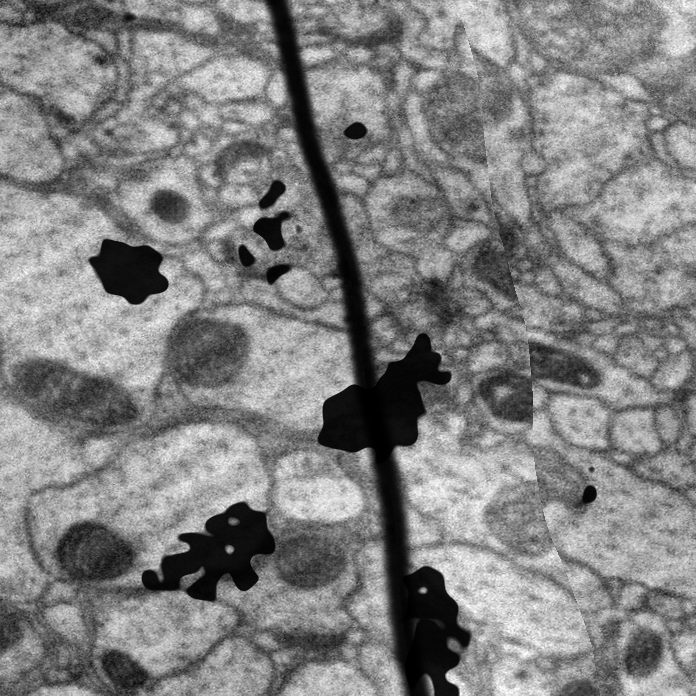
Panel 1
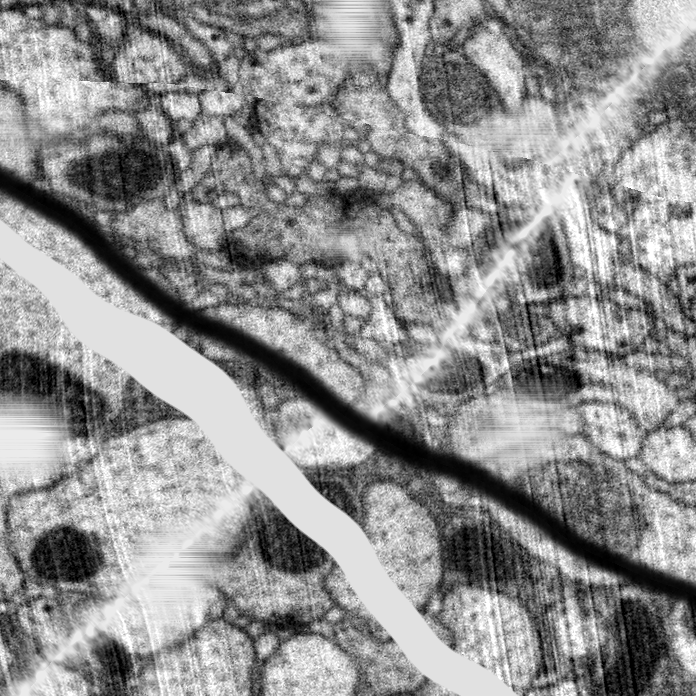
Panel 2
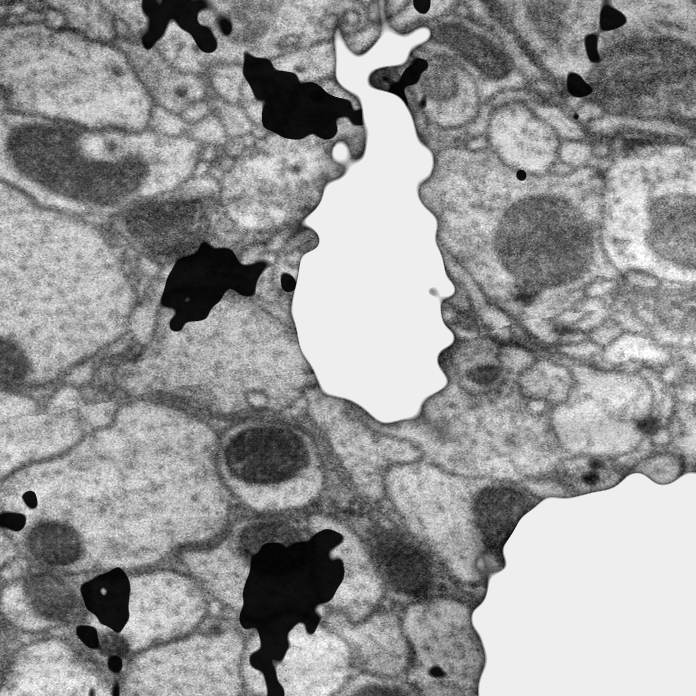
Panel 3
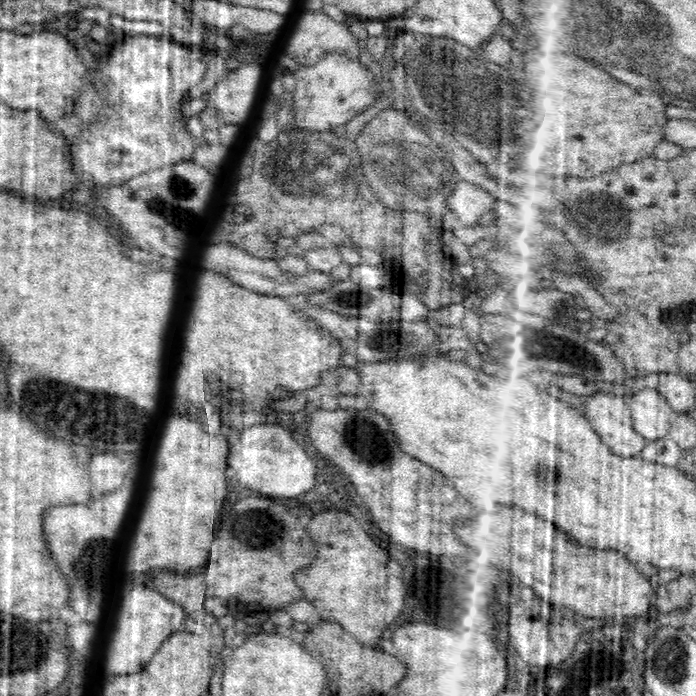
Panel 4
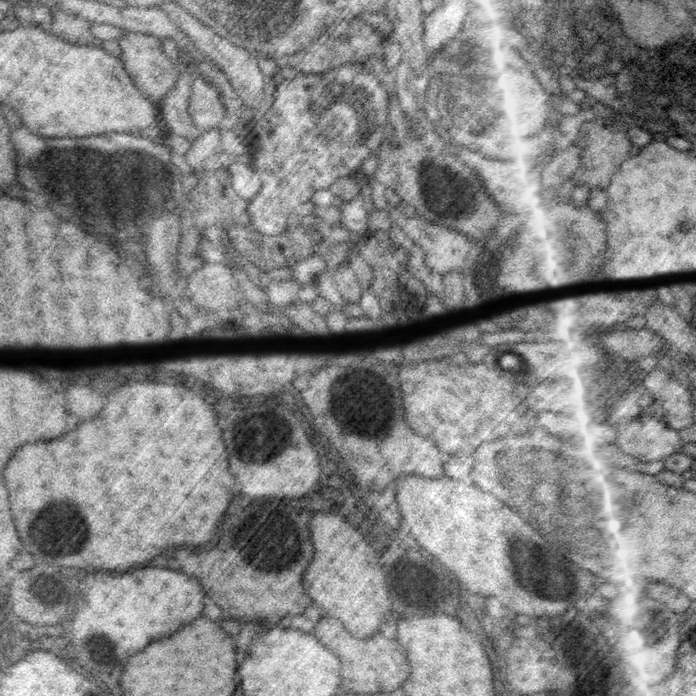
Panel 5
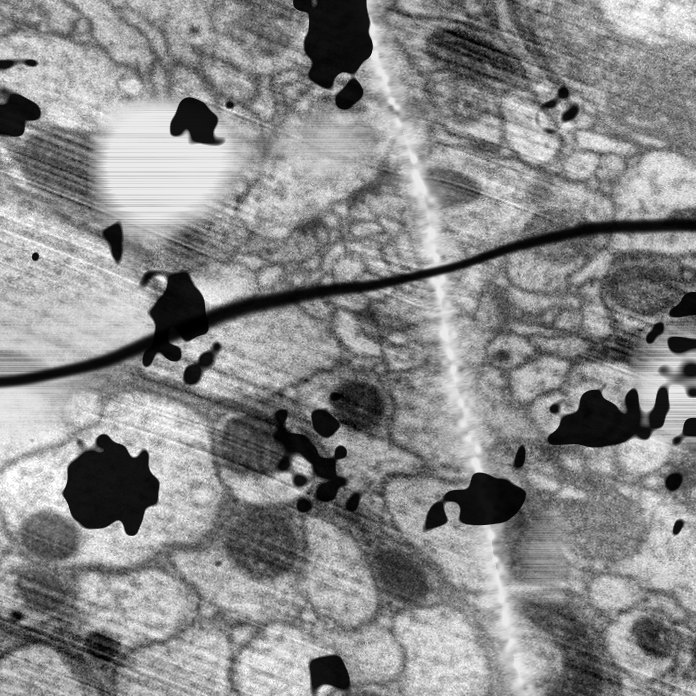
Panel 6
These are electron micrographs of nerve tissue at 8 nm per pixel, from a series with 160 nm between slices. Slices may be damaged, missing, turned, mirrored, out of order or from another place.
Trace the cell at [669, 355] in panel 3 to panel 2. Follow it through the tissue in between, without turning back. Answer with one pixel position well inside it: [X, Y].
[532, 183]

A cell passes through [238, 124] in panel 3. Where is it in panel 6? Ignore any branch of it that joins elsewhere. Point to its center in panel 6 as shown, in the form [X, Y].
[240, 121]

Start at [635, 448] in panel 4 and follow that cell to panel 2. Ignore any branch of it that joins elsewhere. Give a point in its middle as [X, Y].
[614, 430]

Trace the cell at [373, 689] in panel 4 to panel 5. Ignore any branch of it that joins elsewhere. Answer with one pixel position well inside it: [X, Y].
[377, 666]

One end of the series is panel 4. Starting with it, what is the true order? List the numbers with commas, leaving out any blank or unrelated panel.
4, 1, 2, 5, 6, 3

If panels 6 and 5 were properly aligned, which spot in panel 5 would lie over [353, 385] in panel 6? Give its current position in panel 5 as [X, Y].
[352, 369]

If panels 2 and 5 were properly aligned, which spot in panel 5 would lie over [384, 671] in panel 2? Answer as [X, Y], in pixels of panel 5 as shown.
[368, 677]

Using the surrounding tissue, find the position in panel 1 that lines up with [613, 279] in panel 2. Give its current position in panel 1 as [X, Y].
[573, 265]

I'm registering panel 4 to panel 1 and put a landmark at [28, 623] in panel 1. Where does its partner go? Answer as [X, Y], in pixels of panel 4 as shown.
[36, 637]

